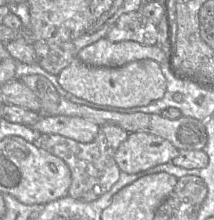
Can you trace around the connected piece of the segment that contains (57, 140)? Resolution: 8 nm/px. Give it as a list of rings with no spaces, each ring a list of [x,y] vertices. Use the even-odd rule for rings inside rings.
[[[100,126],[96,137],[89,143],[81,143],[58,134],[40,134],[32,143],[39,149],[58,156],[68,165],[71,172],[68,196],[81,202],[91,202],[108,192],[118,181],[121,170],[114,156],[128,134],[119,126]]]

